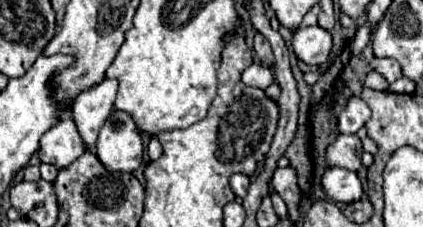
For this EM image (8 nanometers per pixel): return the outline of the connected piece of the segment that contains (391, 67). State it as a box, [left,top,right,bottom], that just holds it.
[371,57,403,83]

